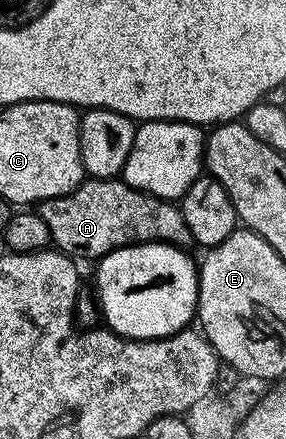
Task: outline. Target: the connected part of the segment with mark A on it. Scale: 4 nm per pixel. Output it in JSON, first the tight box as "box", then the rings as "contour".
{"box":[36,178,194,262],"contour":[[[121,178],[83,179],[68,194],[41,201],[36,211],[48,226],[53,247],[71,258],[83,256],[97,262],[110,252],[132,244],[173,244],[183,250],[194,244],[192,230],[188,230],[188,222],[184,222],[177,203],[141,192],[139,188],[129,188]]]}

